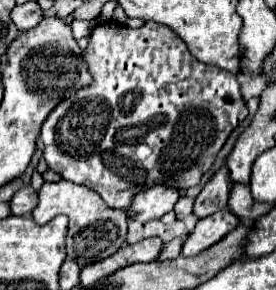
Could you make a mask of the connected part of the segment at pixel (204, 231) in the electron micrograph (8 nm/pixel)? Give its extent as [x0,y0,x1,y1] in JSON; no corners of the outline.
[183,211,239,257]

